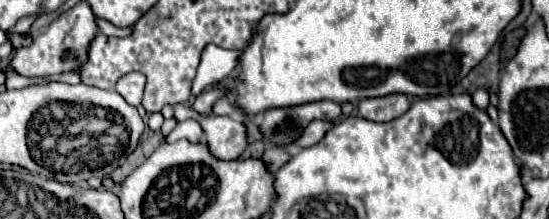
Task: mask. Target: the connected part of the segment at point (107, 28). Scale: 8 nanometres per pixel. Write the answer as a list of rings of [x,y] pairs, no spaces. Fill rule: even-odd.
[[[97,20],[97,28],[103,32],[103,34],[107,34],[107,36],[125,36],[125,34],[129,34],[129,30],[131,28],[119,28],[119,26],[115,26],[115,24],[111,24],[111,22],[107,22],[107,20]]]

